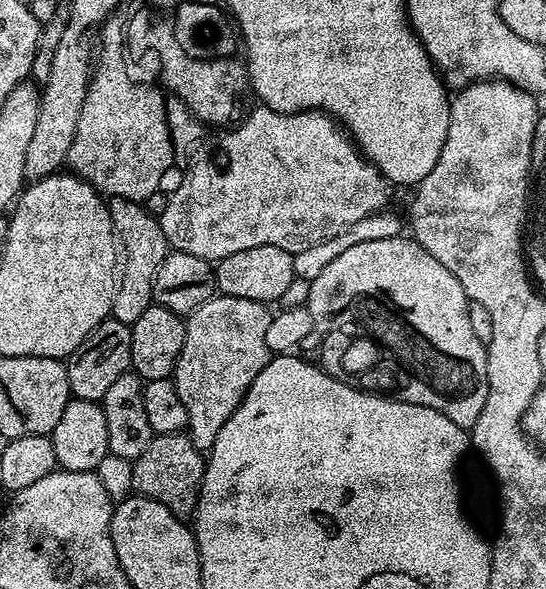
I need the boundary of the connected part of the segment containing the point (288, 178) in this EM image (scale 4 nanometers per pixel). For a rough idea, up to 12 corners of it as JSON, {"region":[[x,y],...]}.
{"region":[[257,105],[161,228],[296,253],[390,206],[333,116]]}

